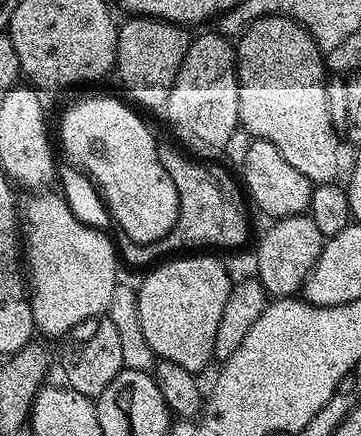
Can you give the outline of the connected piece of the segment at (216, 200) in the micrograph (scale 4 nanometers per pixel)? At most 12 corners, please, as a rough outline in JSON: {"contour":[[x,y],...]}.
{"contour":[[158,145],[179,216],[154,242],[115,245],[152,267],[178,252],[233,250],[251,222],[205,166]]}

